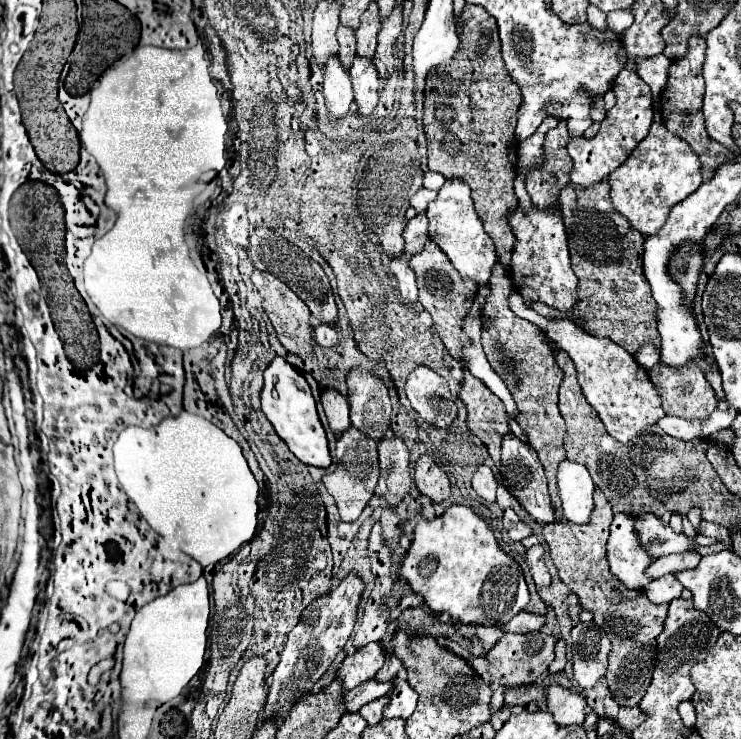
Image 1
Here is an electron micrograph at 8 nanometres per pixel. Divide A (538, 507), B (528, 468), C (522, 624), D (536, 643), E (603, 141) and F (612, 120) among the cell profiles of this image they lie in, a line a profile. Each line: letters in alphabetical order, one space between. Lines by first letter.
A B
C
D
E F

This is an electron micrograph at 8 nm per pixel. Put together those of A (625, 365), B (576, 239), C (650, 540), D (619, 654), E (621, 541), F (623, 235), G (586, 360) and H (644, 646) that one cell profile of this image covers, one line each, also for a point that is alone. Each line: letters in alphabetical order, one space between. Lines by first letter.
A G
B F
C
D H
E

